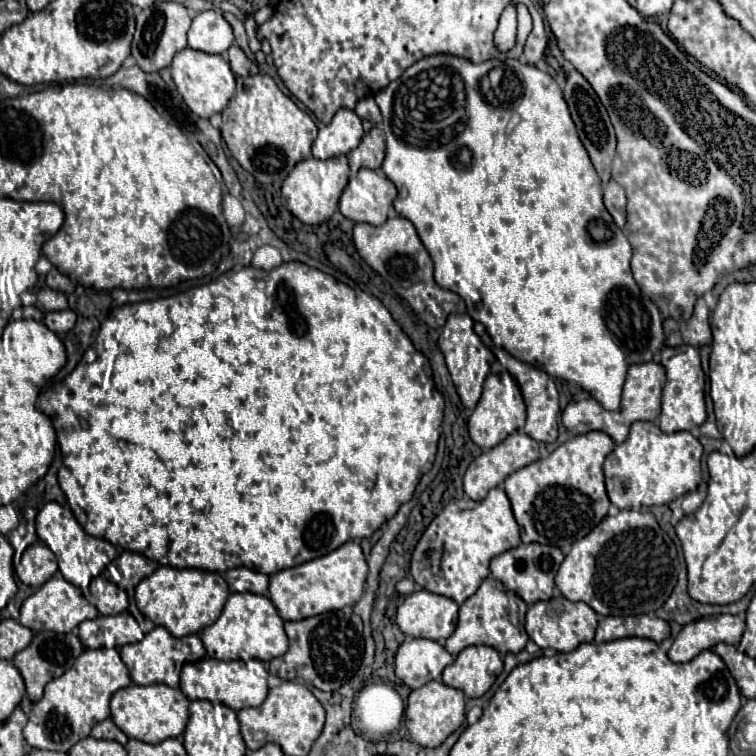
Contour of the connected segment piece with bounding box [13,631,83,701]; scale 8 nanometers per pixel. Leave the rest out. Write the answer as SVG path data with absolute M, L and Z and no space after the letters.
M39 631L35 633L33 641L21 651L15 655L13 663L17 665L23 681L25 681L25 687L27 687L27 695L31 701L39 701L43 697L43 689L45 685L63 675L65 669L71 669L75 659L81 655L83 651L83 645L79 641L79 637L75 633L53 633L53 631Z

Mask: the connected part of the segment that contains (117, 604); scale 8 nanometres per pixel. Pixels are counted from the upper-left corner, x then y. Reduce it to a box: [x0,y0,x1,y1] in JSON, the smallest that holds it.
[91,577,129,615]

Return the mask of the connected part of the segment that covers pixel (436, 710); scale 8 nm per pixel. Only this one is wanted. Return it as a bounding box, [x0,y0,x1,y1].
[405,681,465,747]

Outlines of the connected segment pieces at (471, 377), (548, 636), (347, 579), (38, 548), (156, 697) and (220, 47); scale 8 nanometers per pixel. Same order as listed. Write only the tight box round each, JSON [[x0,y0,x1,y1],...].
[[439,313,495,409],[525,595,599,651],[269,541,367,621],[19,543,57,589],[111,685,189,743],[189,11,235,53]]

